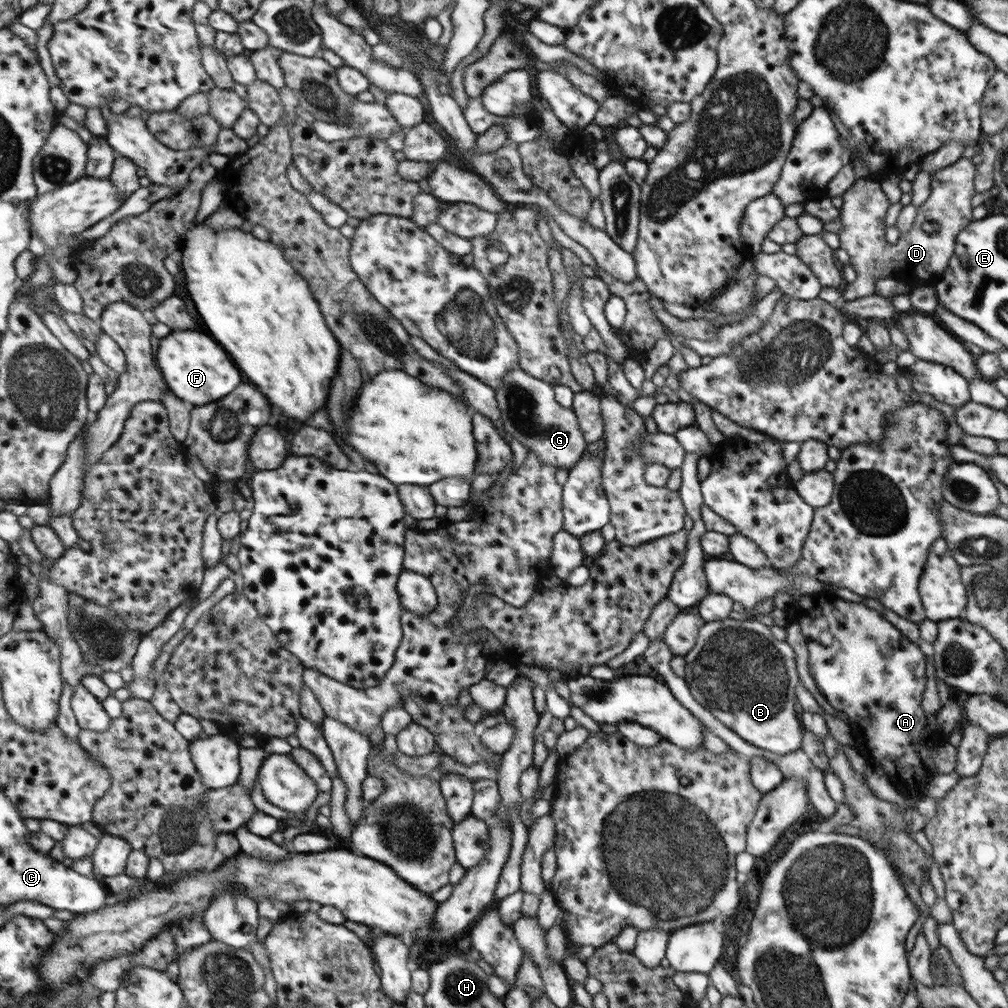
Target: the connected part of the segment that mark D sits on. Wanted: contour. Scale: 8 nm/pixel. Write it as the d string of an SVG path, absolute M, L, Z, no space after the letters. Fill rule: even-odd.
M960 157L954 164L936 171L931 176L931 193L922 205L918 207L918 212L912 228L908 232L902 233L896 243L886 242L884 238L884 216L890 206L890 201L884 196L881 183L869 178L860 178L842 195L843 205L840 212L840 221L842 221L842 232L838 234L840 239L840 248L843 248L850 257L850 263L856 271L857 277L852 284L847 287L842 299L851 300L863 296L870 296L876 293L876 282L884 278L892 278L898 282L906 282L913 291L918 286L934 285L942 276L944 270L949 265L950 258L954 255L956 237L959 231L964 230L972 218L972 197L976 194L975 177L978 166L972 163L968 157ZM924 222L936 222L938 229L934 233L926 233L922 224Z

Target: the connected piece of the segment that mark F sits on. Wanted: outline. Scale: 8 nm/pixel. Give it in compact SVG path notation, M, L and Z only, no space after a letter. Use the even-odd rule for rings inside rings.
M188 329L186 332L178 330L161 339L157 360L161 370L164 368L170 389L193 407L222 400L244 382L242 370L234 364L230 354L212 336L194 329Z

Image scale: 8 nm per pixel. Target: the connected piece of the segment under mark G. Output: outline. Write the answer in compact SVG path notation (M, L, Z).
M522 368L504 376L503 387L495 391L504 428L544 465L572 469L584 456L588 442L573 409L564 408L555 399L555 387L528 374Z

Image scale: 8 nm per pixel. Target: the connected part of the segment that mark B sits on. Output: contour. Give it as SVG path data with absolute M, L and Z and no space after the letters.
M728 617L721 621L705 622L698 630L694 648L685 654L684 659L686 672L683 677L692 696L737 736L778 756L793 754L802 746L802 724L796 714L794 694L798 684L798 674L794 668L794 650L787 641L777 640L770 627L746 617L741 620Z

